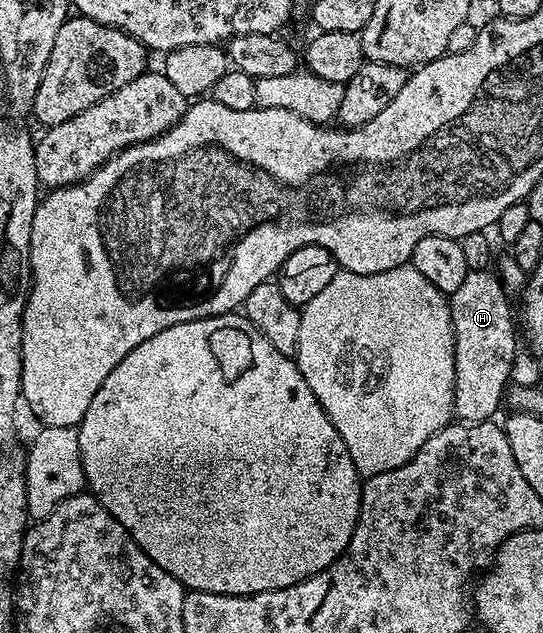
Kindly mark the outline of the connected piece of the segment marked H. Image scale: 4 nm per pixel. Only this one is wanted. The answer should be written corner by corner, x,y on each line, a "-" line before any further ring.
473,268
468,272
466,279
462,279
462,284
458,286
458,291
451,293
448,303
454,331
454,413
464,423
490,421
497,416
495,413
499,411
500,403
502,407
506,390
513,380
512,364
516,361
518,325
512,322
512,305
508,302
510,293
499,276
491,268
488,269

